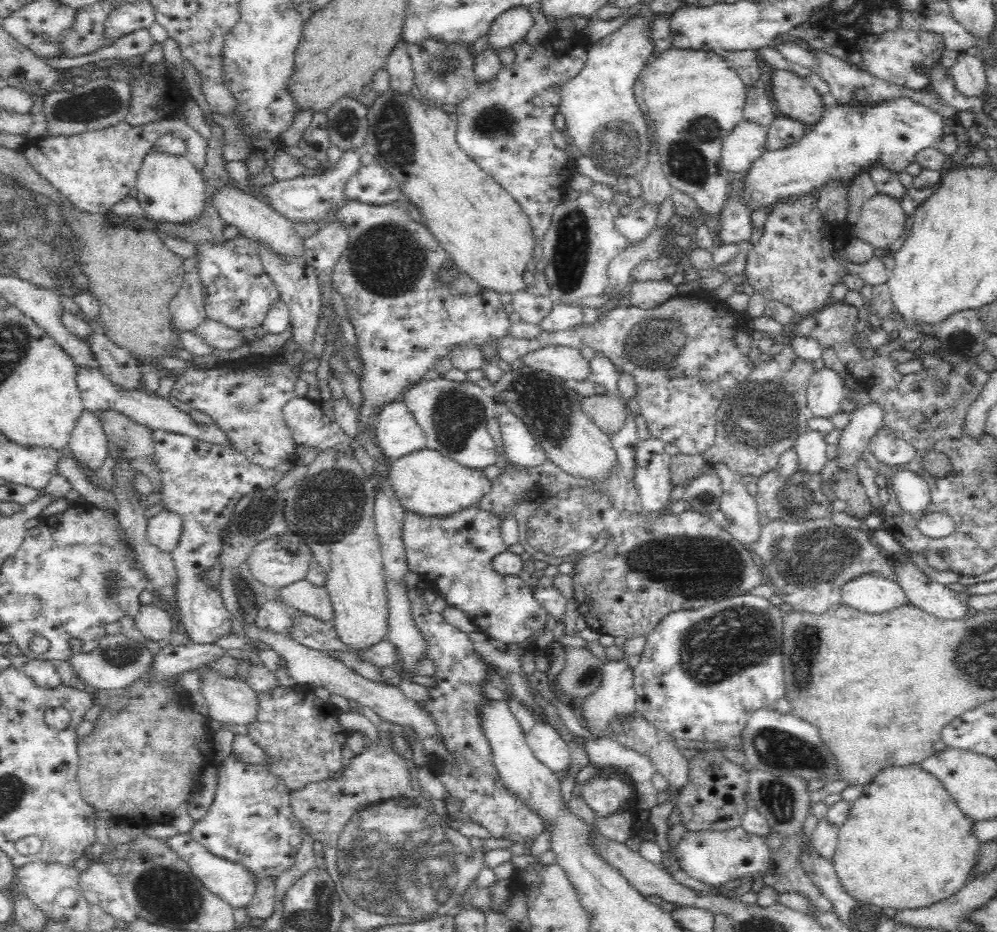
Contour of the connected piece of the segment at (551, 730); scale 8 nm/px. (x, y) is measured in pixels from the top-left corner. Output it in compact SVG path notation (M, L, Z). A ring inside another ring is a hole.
M538 719L532 729L525 733L525 739L536 759L550 770L561 775L564 770L569 768L572 760L569 745L561 736L561 733L557 731L557 728L554 728L550 723L544 722L543 719Z

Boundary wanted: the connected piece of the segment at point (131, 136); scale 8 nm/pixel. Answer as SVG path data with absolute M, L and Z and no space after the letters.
M169 117L143 125L131 125L125 120L109 127L82 132L74 136L56 136L41 143L26 136L22 152L32 158L40 146L45 153L38 160L30 160L52 184L66 196L76 208L86 212L109 212L111 207L123 200L135 188L142 161L152 146L162 136L172 135L182 140L187 147L189 161L200 171L206 164L207 141L193 130L185 120Z

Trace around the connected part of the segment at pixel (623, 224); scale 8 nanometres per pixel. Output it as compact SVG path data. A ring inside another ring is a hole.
M644 204L637 210L632 210L626 216L614 217L614 226L626 237L626 247L633 247L643 241L652 229L657 228L656 215L658 209Z

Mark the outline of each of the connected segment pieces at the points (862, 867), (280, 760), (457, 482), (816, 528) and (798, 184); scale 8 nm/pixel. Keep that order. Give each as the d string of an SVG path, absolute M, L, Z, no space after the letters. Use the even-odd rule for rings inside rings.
M921 764L908 765L887 765L880 768L880 772L868 784L863 786L862 795L855 801L850 802L848 820L838 830L836 852L831 858L831 863L841 880L842 886L860 902L869 902L880 908L920 908L927 907L939 900L952 896L958 892L974 876L974 867L977 867L981 858L981 840L973 833L973 826L976 820L966 816L961 808L958 808L956 801L945 789L945 785L937 779L933 773L926 772Z
M280 684L277 689L272 689L269 693L257 693L257 695L260 712L255 723L247 726L248 735L256 744L265 749L272 763L267 768L276 776L282 777L290 791L304 788L313 782L326 780L345 765L342 749L346 746L348 733L336 721L338 710L330 701L320 700L312 691L302 692L302 690L285 688Z
M423 448L397 458L390 464L389 482L404 511L424 516L449 516L477 505L491 492L492 482L480 468L468 468L437 450Z
M829 517L805 521L791 519L789 522L774 520L762 525L760 542L754 546L752 554L769 576L772 585L777 587L774 593L778 594L783 602L790 604L794 612L820 616L828 612L830 607L842 605L841 588L859 576L876 574L894 581L894 571L890 562L882 556L880 548L870 542L869 535L870 531L866 529L862 531L836 526Z
M892 96L880 100L878 104L846 102L836 103L836 106L826 109L822 118L794 144L778 151L765 150L753 162L752 168L743 176L745 187L741 192L748 208L752 211L772 205L777 199L786 197L805 197L820 191L822 187L834 186L848 187L854 182L856 176L865 168L867 172L872 167L884 169L900 174L909 164L914 162L915 155L925 148L935 146L943 136L944 118L940 112L933 112L929 105L921 101L914 101L907 96Z

